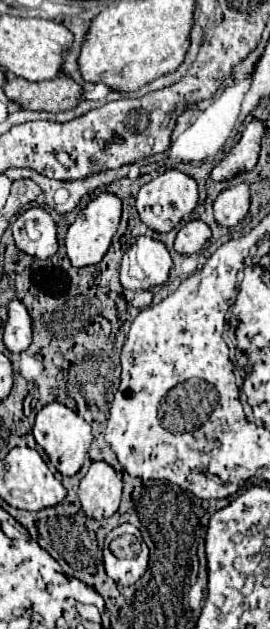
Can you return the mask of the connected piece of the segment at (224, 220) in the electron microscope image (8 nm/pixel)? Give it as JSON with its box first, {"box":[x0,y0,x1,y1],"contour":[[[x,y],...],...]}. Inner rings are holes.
{"box":[213,183,251,227],"contour":[[[239,183],[231,189],[225,189],[217,197],[215,207],[213,207],[217,223],[223,227],[235,227],[247,215],[249,203],[251,203],[251,195],[249,195],[247,183]]]}

